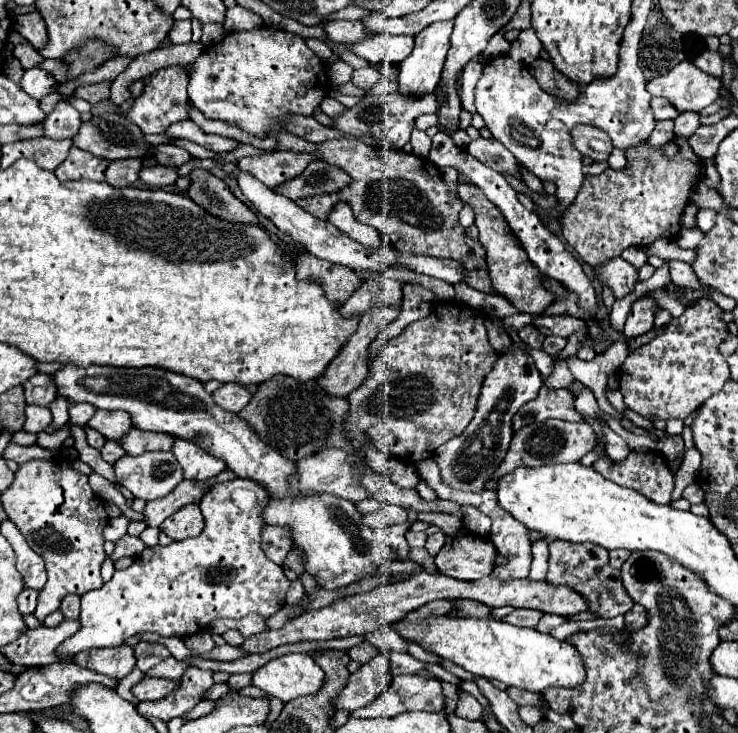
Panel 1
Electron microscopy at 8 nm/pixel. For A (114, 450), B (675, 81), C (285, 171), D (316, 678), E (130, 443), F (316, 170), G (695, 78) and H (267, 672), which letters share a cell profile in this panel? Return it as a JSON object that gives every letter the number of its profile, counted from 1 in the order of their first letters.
{"A":1,"B":2,"C":3,"D":4,"E":5,"F":6,"G":2,"H":4}

